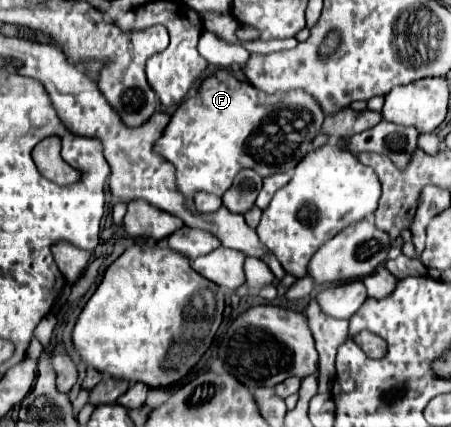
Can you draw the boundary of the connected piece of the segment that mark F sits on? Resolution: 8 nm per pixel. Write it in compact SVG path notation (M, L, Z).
M219 69L213 77L203 81L195 97L185 99L177 107L163 135L155 143L155 153L165 157L175 167L177 191L183 197L191 199L199 191L223 197L223 193L231 187L235 175L243 169L257 169L265 165L265 177L275 173L291 173L301 157L305 157L313 149L311 143L321 131L323 117L325 115L317 101L303 91L289 91L275 99L263 97L263 93L253 85L239 81L225 69Z

